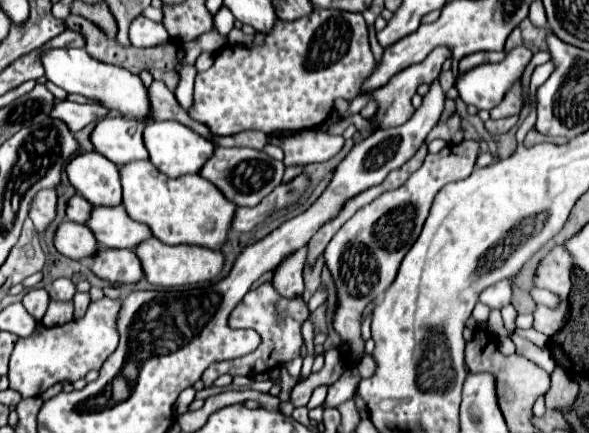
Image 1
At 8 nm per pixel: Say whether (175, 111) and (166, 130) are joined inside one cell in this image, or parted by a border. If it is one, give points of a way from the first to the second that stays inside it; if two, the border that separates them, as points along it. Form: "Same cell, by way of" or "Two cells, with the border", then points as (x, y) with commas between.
Two cells, with the border (152, 121), (174, 120), (178, 123), (183, 123), (186, 127), (192, 129), (192, 131), (195, 131), (196, 133), (202, 135), (202, 137), (211, 140)

